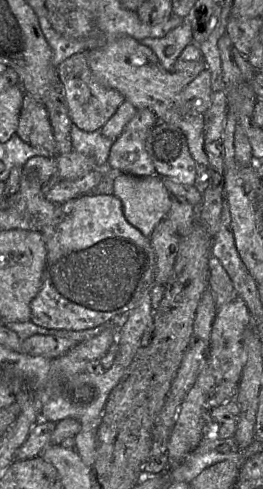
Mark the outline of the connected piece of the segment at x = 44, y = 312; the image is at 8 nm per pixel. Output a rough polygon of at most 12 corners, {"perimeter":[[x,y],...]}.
{"perimeter":[[114,194],[58,206],[31,321],[84,331],[155,284]]}

